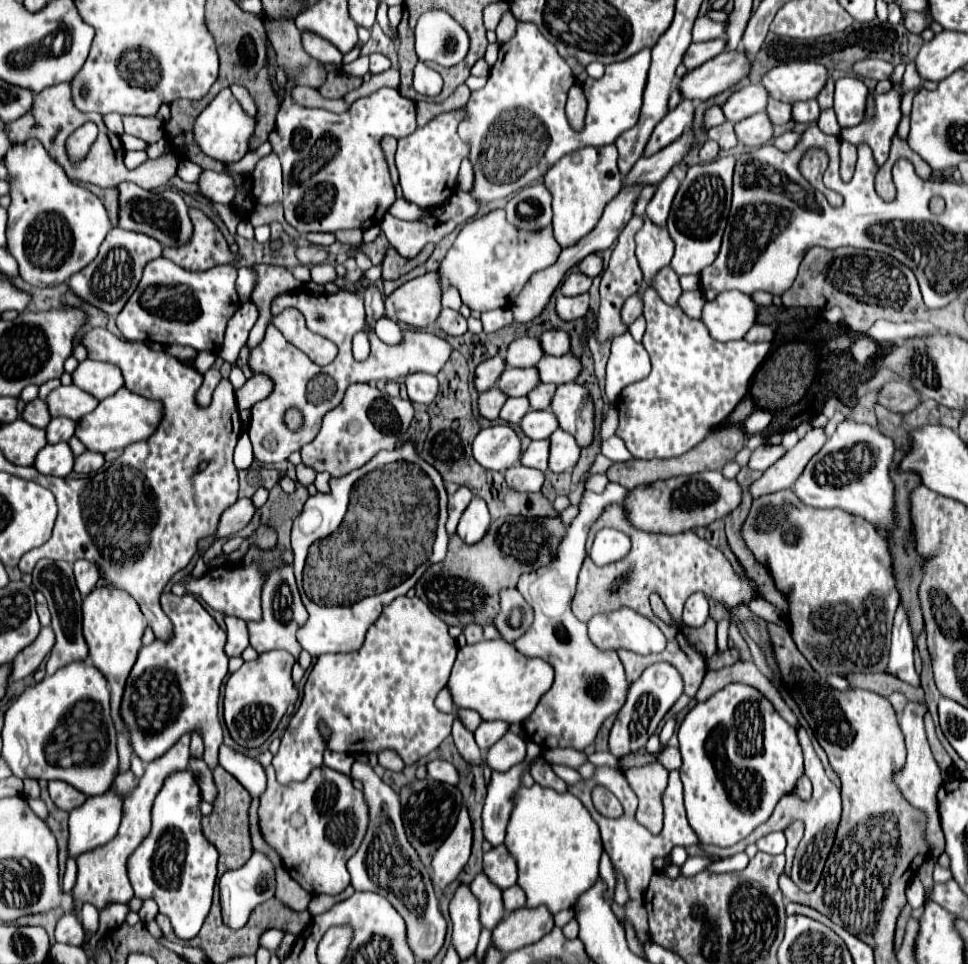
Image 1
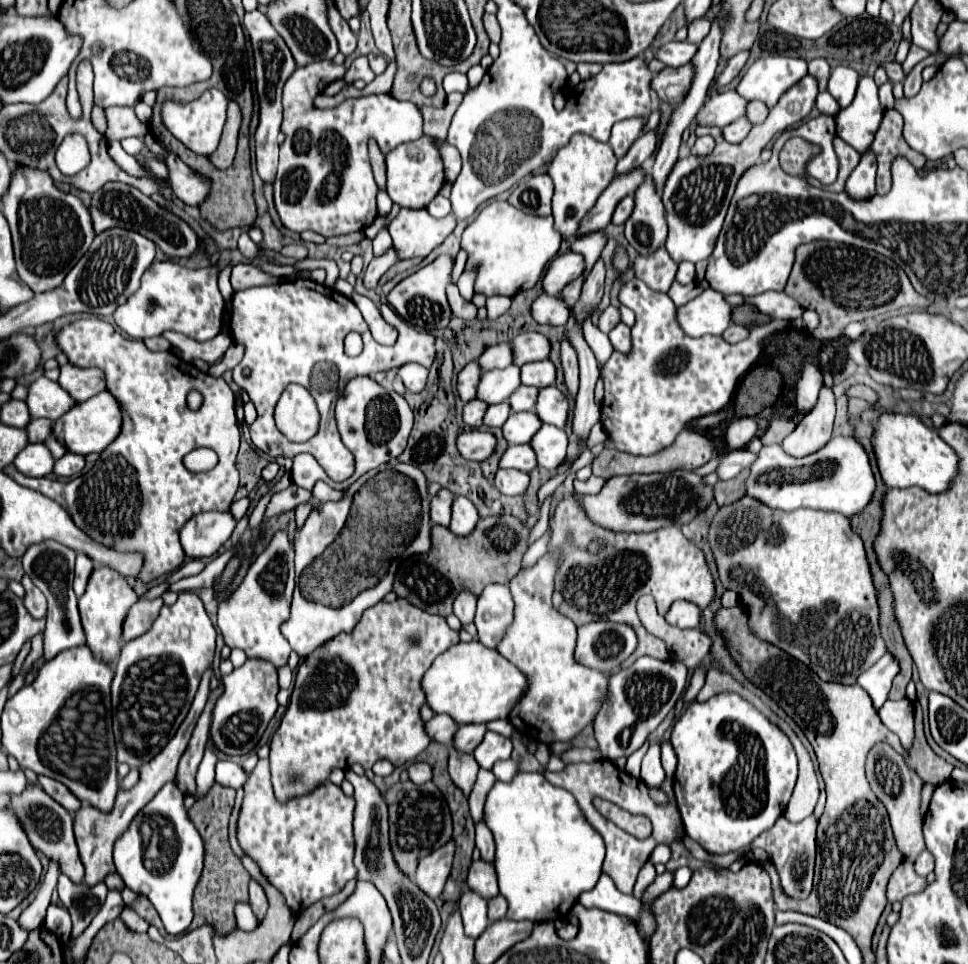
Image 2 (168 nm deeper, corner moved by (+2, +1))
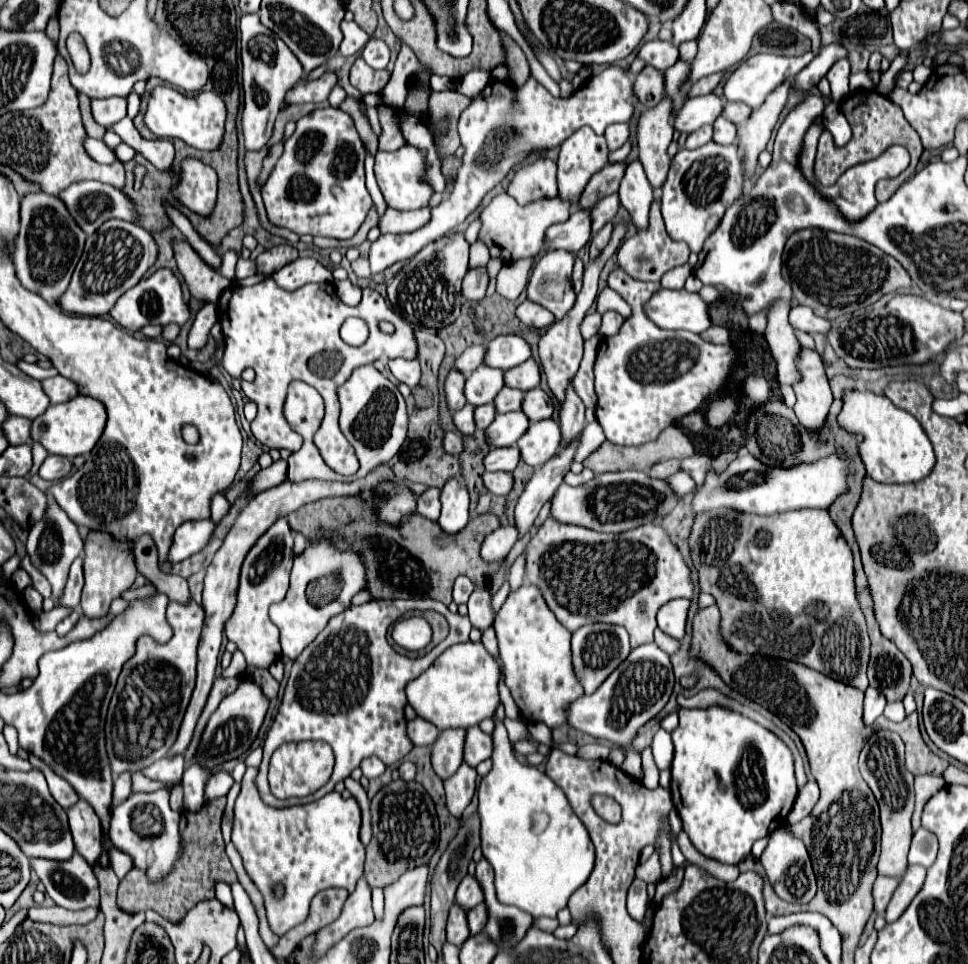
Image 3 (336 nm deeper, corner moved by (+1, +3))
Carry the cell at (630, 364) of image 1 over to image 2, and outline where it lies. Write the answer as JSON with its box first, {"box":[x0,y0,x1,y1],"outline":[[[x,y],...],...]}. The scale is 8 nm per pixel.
{"box":[608,322,630,354],"outline":[[[624,322],[616,324],[616,328],[612,328],[612,332],[608,334],[608,338],[610,338],[614,350],[624,352],[624,354],[630,352],[630,328]]]}

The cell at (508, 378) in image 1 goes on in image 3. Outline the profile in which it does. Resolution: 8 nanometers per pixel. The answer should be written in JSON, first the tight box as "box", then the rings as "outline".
{"box":[465,366,505,406],"outline":[[[481,366],[467,376],[465,398],[473,406],[489,404],[501,392],[503,386],[505,386],[505,370]]]}

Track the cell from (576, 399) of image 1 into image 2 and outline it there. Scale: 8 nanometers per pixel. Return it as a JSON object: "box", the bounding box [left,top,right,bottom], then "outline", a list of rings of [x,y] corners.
{"box":[536,386,570,428],"outline":[[[548,386],[540,390],[540,396],[536,400],[536,414],[542,422],[564,428],[568,418],[568,408],[570,406],[566,396],[556,386]]]}

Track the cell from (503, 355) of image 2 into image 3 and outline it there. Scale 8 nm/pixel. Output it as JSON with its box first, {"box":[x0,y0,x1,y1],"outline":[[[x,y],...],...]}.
{"box":[455,346,487,376],"outline":[[[471,346],[469,350],[465,350],[461,354],[461,358],[455,360],[455,368],[469,376],[473,370],[477,370],[479,366],[485,364],[485,354],[487,354],[485,346]]]}

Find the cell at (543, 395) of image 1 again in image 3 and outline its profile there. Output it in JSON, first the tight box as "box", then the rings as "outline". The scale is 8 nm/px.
{"box":[495,386,525,412],"outline":[[[505,386],[497,398],[495,398],[495,406],[497,406],[497,412],[513,412],[513,410],[521,410],[521,404],[523,404],[523,396],[525,392],[517,390],[517,388],[509,388]]]}

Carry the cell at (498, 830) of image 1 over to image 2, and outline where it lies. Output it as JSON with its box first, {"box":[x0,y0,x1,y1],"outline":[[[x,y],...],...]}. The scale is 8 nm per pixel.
{"box":[476,822,494,862],"outline":[[[480,822],[476,826],[476,848],[480,850],[480,858],[484,862],[492,862],[494,860],[494,838],[492,838],[492,834],[486,828],[484,822]]]}

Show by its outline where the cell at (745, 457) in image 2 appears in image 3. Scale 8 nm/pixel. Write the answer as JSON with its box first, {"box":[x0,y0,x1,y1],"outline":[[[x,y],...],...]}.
{"box":[681,454,713,486],"outline":[[[695,454],[693,458],[681,460],[681,464],[683,464],[683,470],[693,476],[697,486],[703,486],[705,478],[707,478],[707,472],[713,472],[713,456]]]}

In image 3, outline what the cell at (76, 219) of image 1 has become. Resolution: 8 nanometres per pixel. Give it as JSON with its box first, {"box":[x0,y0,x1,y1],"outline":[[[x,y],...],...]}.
{"box":[13,192,85,304],"outline":[[[45,192],[25,194],[21,200],[21,222],[19,234],[13,242],[13,264],[19,282],[45,298],[49,304],[57,304],[59,296],[67,290],[75,264],[79,262],[85,246],[85,232],[69,214],[65,202],[59,196]]]}

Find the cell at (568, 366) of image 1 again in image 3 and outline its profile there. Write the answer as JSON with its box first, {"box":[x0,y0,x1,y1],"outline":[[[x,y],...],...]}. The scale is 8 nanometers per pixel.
{"box":[505,358,541,392],"outline":[[[529,358],[527,362],[505,372],[505,384],[525,390],[525,392],[537,388],[539,382],[541,382],[541,368],[533,358]]]}

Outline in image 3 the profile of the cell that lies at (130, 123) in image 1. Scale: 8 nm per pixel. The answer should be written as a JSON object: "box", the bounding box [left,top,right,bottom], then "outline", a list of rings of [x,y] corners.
{"box":[91,98,127,128],"outline":[[[107,98],[107,100],[93,100],[91,102],[95,122],[109,128],[115,122],[127,116],[127,100],[125,98]]]}

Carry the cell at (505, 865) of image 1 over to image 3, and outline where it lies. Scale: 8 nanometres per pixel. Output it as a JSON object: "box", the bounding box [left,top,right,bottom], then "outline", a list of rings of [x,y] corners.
{"box":[455,874,483,910],"outline":[[[467,874],[461,880],[461,884],[457,888],[457,894],[455,894],[455,902],[461,904],[465,910],[469,910],[469,908],[483,902],[483,890],[481,890],[481,884],[479,884],[479,880],[475,876]]]}

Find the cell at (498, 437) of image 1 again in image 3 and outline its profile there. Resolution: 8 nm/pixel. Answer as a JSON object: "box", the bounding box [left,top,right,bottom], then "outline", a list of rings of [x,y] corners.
{"box":[443,432,465,454],"outline":[[[447,432],[445,434],[445,440],[443,440],[443,446],[449,454],[461,454],[465,450],[465,444],[463,444],[463,438],[461,434],[457,432]]]}

